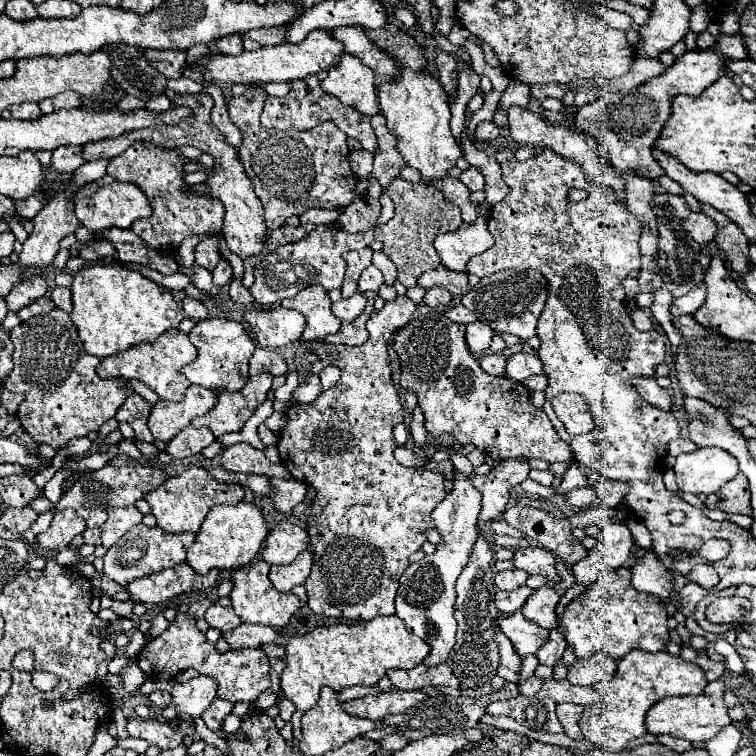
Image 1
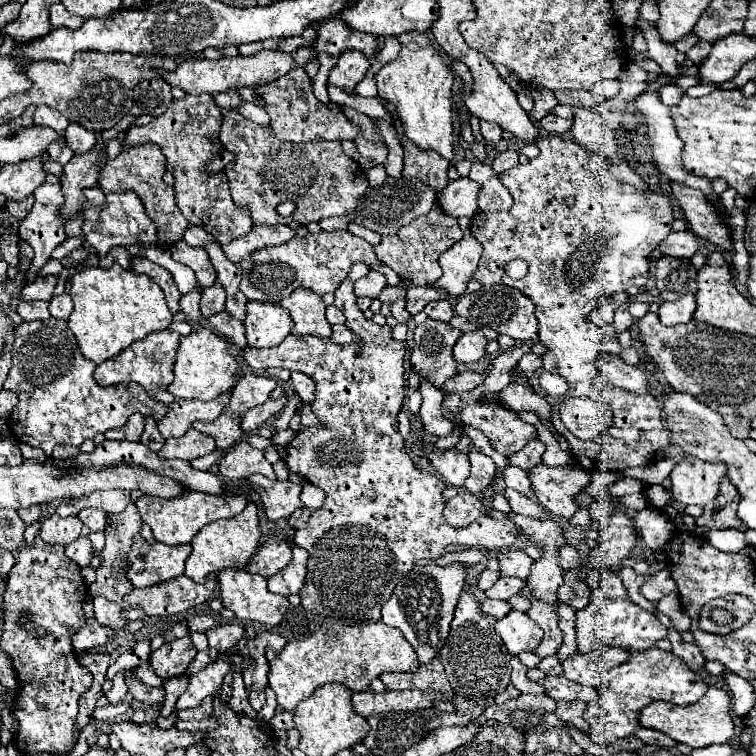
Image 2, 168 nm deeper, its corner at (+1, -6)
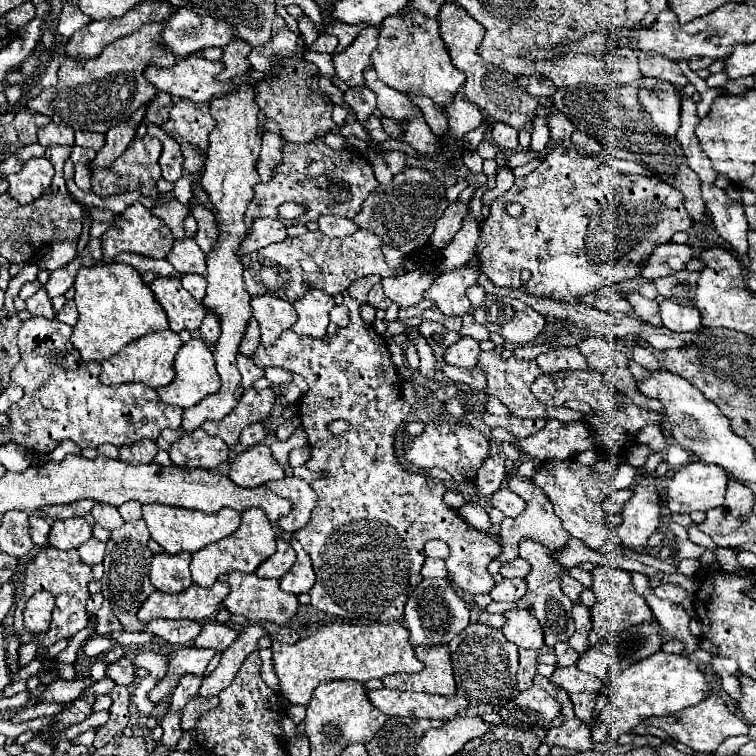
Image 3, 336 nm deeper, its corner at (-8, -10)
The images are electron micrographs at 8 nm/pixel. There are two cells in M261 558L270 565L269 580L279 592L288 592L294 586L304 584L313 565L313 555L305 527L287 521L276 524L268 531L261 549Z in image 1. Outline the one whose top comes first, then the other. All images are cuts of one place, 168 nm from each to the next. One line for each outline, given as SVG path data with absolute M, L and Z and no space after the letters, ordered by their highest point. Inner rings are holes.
M282 521L268 531L261 558L270 566L283 566L291 564L304 549L310 549L305 527Z
M304 549L291 564L270 566L269 580L279 592L291 591L294 586L304 584L307 581L312 565L312 551Z

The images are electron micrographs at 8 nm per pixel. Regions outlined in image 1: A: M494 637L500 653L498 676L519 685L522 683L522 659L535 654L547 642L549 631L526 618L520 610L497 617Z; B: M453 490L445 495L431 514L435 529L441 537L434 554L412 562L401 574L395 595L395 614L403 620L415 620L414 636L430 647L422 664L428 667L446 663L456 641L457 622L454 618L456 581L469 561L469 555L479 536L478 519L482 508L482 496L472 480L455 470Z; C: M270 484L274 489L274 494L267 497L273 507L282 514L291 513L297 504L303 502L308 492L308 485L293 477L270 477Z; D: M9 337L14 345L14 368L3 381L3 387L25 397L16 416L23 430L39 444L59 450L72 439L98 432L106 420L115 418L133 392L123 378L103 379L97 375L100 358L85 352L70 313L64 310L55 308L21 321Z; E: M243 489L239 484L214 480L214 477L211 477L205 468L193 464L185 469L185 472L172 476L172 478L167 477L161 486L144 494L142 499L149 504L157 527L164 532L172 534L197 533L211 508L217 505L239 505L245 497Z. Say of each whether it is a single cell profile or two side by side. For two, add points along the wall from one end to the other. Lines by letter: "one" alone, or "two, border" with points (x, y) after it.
A: two, border (496, 622), (499, 630), (510, 641), (521, 659)
B: one
C: one
D: one
E: one

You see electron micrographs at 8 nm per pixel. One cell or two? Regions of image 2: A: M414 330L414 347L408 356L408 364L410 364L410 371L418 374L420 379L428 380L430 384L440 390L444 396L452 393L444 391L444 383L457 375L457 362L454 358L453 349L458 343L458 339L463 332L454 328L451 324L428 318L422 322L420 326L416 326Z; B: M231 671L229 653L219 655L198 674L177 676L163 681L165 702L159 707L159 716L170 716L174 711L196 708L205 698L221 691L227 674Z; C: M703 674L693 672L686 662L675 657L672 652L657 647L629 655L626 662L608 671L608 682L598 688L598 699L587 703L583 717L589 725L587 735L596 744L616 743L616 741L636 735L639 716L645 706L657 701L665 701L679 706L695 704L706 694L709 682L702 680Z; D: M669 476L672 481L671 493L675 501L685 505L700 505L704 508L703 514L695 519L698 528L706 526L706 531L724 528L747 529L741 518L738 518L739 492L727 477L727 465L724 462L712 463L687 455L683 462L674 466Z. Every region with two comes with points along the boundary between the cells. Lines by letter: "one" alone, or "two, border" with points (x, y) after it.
A: one
B: two, border (189, 676), (185, 690), (175, 701), (175, 710)
C: one
D: two, border (726, 477), (720, 482), (712, 502), (703, 507)

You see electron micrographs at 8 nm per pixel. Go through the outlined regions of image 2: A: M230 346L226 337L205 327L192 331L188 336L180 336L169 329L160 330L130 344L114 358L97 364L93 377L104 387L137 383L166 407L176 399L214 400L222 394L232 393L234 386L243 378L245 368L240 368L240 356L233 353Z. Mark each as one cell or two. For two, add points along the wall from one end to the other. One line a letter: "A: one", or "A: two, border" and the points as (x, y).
A: two, border (181, 336), (172, 367), (172, 379), (168, 387), (168, 390), (176, 398)

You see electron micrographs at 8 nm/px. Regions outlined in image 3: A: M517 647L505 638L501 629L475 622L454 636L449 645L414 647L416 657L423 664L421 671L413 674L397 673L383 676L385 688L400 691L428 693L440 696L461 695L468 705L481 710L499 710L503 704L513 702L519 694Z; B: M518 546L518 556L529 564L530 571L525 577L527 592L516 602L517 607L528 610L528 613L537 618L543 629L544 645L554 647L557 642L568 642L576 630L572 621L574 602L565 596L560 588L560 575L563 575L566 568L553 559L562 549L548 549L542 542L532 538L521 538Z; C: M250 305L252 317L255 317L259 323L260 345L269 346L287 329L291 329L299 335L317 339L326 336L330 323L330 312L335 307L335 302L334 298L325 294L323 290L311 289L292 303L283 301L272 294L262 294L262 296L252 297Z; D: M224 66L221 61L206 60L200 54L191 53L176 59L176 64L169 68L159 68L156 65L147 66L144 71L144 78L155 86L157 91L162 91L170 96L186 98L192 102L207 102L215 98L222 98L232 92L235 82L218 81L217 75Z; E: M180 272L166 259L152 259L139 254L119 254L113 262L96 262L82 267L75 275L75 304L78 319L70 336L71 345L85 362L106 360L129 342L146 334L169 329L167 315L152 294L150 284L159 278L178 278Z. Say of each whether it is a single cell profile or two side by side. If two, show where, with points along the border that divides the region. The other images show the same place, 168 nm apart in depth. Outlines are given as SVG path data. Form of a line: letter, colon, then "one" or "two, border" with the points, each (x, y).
A: two, border (448, 645), (452, 670), (456, 694)
B: one
C: two, border (292, 302), (297, 316), (290, 326), (291, 328)
D: one
E: two, border (115, 261), (132, 265), (138, 271), (140, 278), (149, 285)

